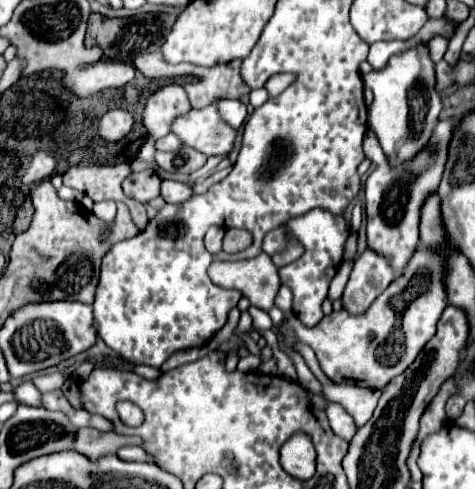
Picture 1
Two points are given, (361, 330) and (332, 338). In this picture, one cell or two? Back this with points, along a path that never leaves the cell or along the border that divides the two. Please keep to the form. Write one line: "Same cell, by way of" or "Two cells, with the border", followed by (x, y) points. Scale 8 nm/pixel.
Same cell, by way of (344, 332)

